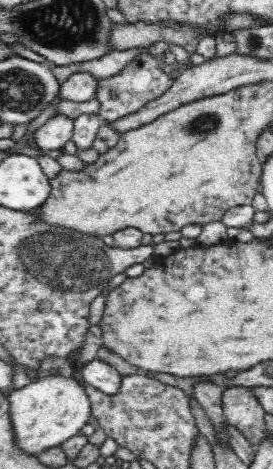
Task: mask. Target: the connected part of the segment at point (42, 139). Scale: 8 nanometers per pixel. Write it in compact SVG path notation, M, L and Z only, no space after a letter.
M57 116L35 131L34 139L36 147L43 153L63 150L68 142L72 140L74 121L67 116Z

